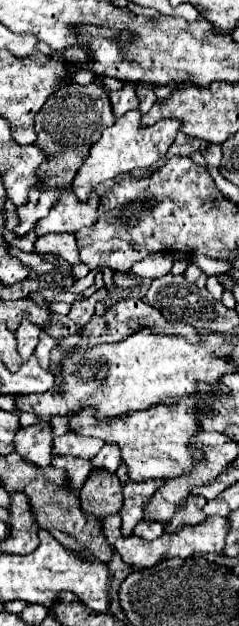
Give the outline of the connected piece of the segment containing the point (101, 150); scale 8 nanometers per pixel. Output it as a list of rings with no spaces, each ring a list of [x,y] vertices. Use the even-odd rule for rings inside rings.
[[[131,110],[125,116],[117,118],[111,128],[105,128],[101,138],[93,144],[83,168],[79,168],[75,176],[75,194],[79,200],[85,200],[99,182],[109,178],[117,178],[121,174],[129,174],[137,168],[151,168],[159,160],[165,158],[169,146],[173,144],[177,132],[181,128],[181,120],[159,120],[153,126],[141,126],[141,112]]]

